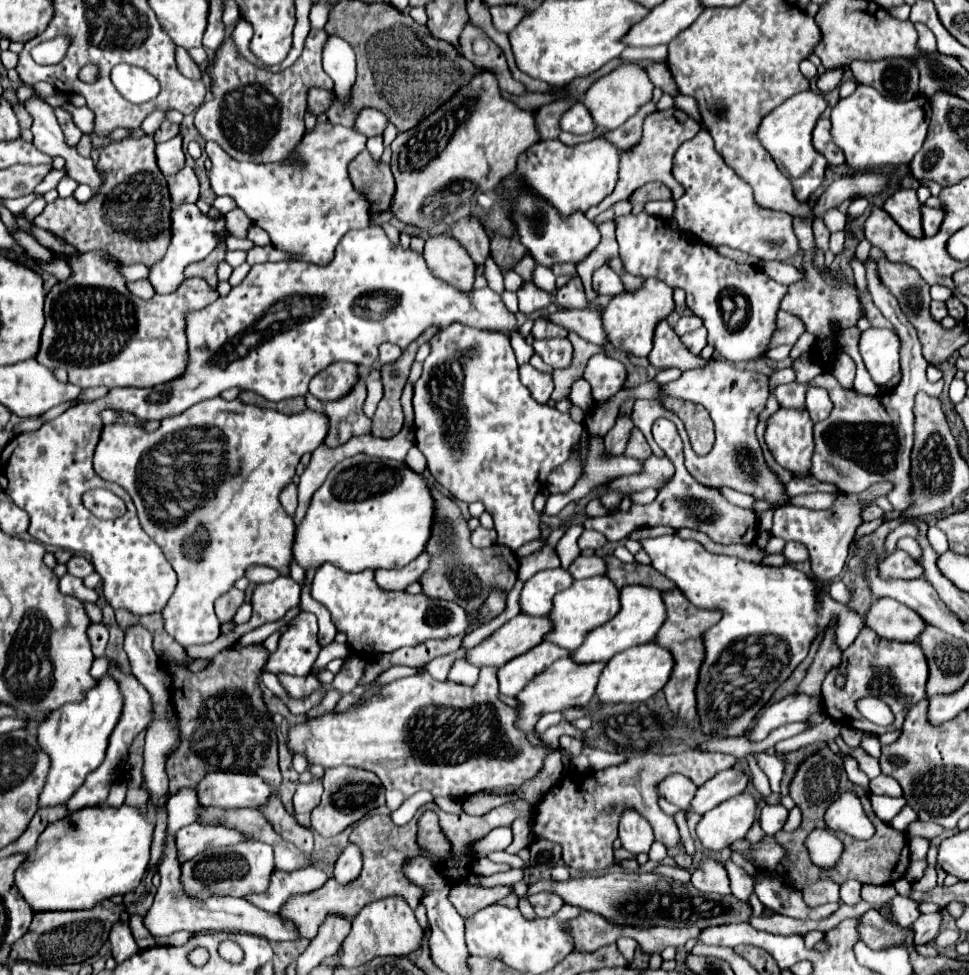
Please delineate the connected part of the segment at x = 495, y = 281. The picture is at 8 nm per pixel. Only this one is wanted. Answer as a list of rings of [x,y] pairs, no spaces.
[[[490,256],[485,262],[484,276],[487,279],[488,286],[490,286],[494,292],[501,295],[504,291],[503,275]]]

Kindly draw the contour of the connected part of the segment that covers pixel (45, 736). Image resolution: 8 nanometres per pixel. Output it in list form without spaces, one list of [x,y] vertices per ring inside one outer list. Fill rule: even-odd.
[[[104,676],[80,704],[64,704],[56,712],[52,712],[52,716],[48,716],[44,724],[40,724],[36,738],[40,750],[50,756],[50,770],[40,792],[38,808],[64,804],[84,784],[84,778],[104,762],[108,736],[118,722],[120,708],[122,696],[118,692],[118,684],[112,682],[110,676]]]

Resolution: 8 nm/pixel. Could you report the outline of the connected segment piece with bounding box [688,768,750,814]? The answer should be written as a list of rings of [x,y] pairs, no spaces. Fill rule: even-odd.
[[[736,768],[716,774],[712,780],[698,786],[688,812],[696,812],[696,814],[708,812],[710,808],[722,804],[724,800],[740,794],[746,788],[748,780],[750,780],[750,776],[744,774],[742,770],[736,770]]]

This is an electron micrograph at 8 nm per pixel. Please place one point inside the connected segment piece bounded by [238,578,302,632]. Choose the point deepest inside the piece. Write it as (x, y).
(270, 601)

